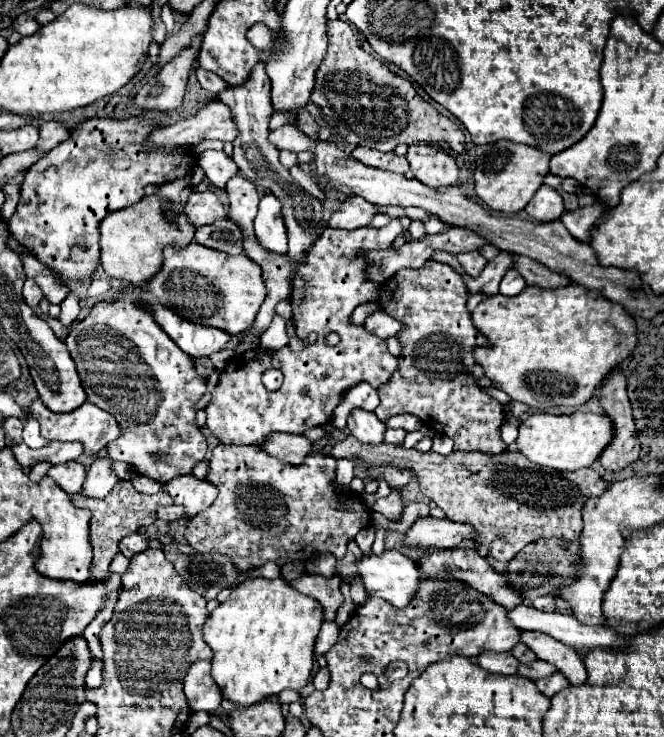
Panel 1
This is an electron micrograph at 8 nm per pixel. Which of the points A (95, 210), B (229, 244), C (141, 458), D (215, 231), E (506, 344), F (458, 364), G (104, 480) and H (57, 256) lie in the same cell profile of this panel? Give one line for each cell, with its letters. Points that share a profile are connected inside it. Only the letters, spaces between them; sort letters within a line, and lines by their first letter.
A H
B D
C
E
F
G

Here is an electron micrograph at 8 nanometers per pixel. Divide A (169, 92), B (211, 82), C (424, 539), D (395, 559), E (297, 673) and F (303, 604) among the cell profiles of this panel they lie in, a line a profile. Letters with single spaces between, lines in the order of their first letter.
A
B
C
D
E F

